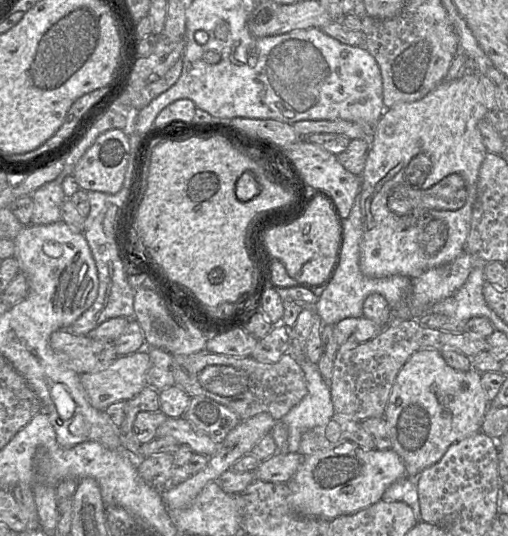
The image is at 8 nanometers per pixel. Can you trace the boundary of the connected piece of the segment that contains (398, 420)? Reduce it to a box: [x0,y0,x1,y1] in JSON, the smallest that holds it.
[384,349,491,479]

